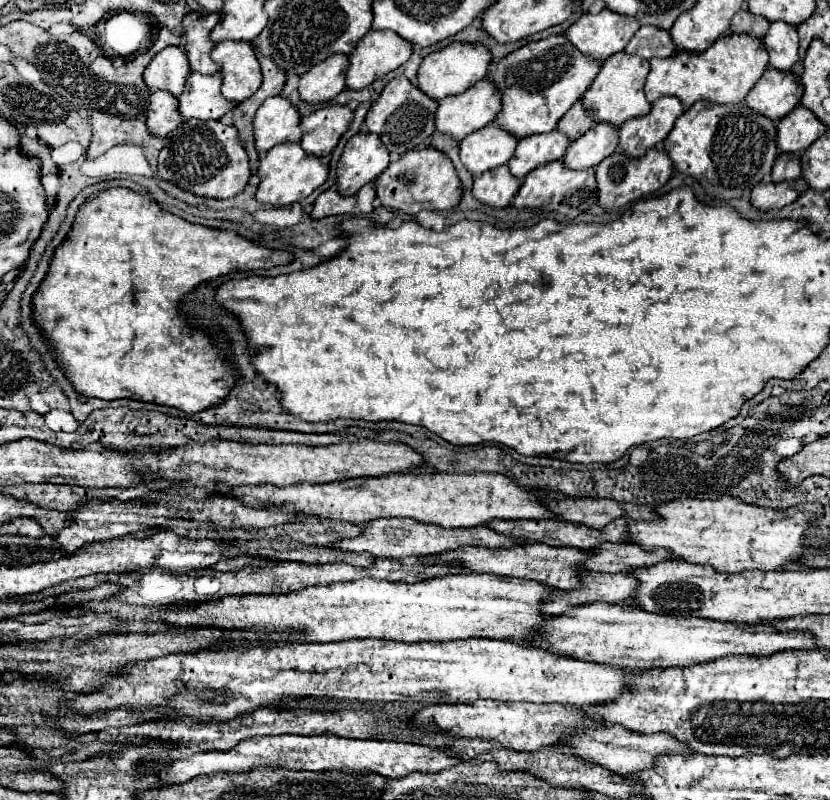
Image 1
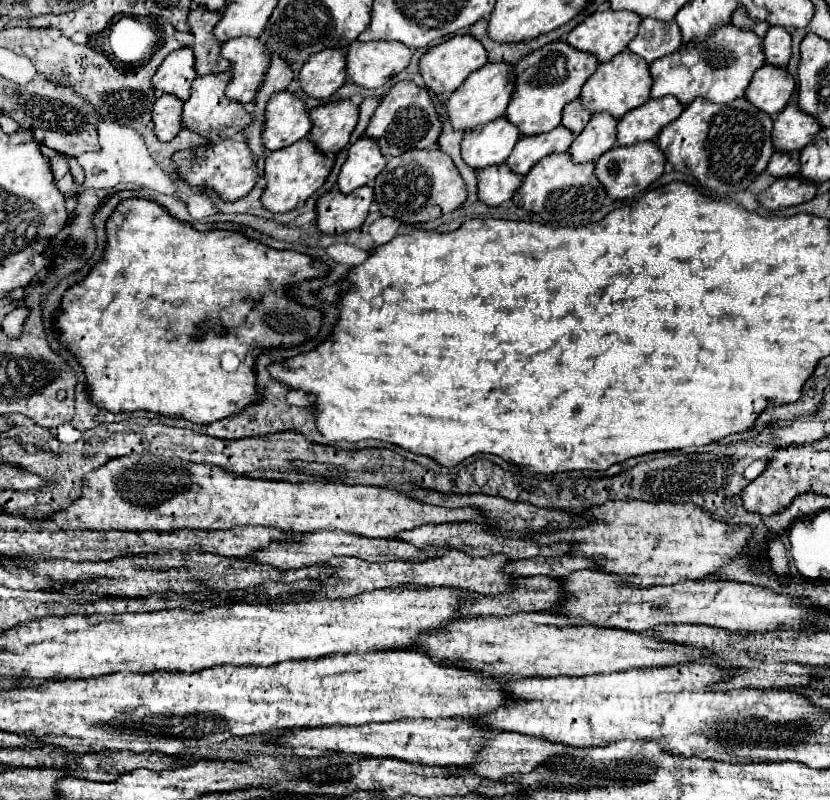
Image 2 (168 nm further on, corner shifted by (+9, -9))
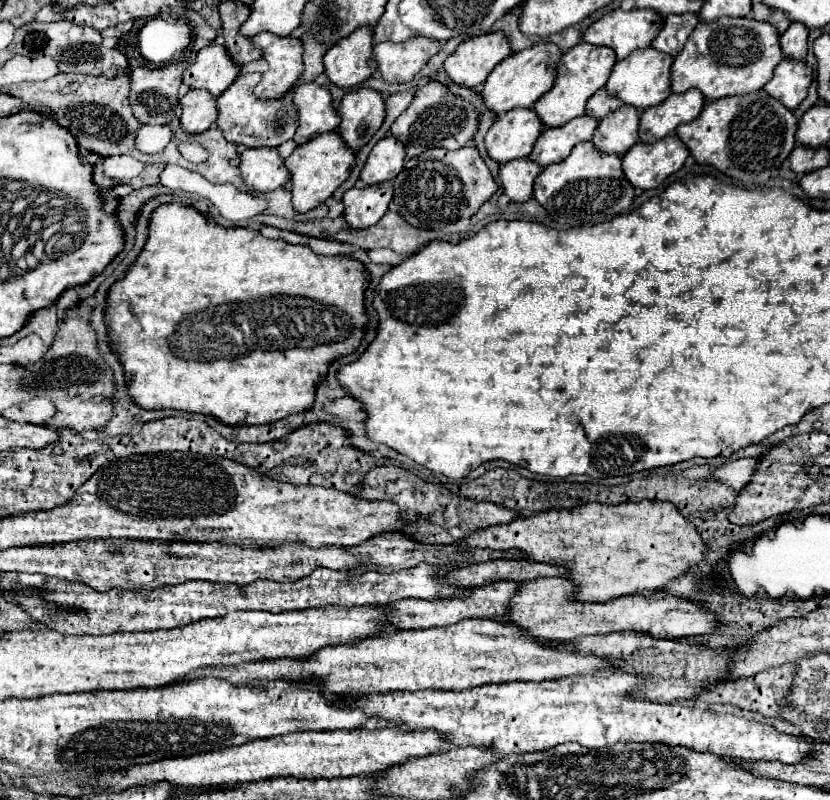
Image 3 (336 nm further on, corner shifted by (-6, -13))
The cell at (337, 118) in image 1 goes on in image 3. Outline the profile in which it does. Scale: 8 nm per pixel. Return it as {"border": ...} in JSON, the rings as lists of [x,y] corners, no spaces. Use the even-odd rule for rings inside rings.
{"border":[[[359,88],[343,96],[339,108],[339,136],[353,150],[363,148],[385,120],[385,100],[373,88]]]}

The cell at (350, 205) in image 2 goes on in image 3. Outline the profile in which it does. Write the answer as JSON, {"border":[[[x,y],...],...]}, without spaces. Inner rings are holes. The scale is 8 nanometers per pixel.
{"border":[[[373,184],[351,188],[343,196],[345,220],[351,228],[369,228],[381,220],[393,198],[393,184]]]}

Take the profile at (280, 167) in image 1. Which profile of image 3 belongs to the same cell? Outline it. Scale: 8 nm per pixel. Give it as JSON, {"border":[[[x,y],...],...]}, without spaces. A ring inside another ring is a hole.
{"border":[[[337,132],[321,134],[293,150],[293,154],[285,160],[287,170],[291,172],[293,182],[293,208],[297,212],[309,212],[323,204],[351,174],[351,168],[355,164],[355,152],[343,142],[343,138]]]}

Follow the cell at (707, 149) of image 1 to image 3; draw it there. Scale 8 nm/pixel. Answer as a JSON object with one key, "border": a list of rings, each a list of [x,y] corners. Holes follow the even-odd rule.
{"border":[[[765,90],[707,102],[701,114],[677,128],[677,136],[699,164],[713,164],[743,186],[763,186],[795,146],[797,118]]]}

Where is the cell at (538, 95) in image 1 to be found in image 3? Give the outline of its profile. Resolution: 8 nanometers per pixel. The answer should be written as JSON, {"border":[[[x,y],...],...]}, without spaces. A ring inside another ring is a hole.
{"border":[[[579,42],[569,52],[565,52],[561,56],[561,64],[559,64],[553,88],[547,94],[543,94],[533,106],[537,116],[543,120],[543,124],[549,128],[555,128],[581,116],[585,112],[587,100],[595,94],[595,90],[605,86],[615,62],[617,62],[615,52],[607,46],[591,46],[587,42]]]}

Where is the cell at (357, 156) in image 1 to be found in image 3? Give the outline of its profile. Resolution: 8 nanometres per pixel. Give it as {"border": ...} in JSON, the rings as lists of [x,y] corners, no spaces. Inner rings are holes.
{"border":[[[385,136],[373,146],[361,170],[361,184],[371,186],[393,180],[403,170],[403,164],[405,164],[405,146],[393,136]]]}

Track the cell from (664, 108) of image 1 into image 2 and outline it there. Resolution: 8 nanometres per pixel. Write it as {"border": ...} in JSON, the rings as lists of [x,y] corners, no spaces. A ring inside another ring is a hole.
{"border":[[[674,96],[650,98],[618,120],[618,144],[632,146],[644,140],[656,140],[660,130],[676,120],[682,110],[684,106]]]}

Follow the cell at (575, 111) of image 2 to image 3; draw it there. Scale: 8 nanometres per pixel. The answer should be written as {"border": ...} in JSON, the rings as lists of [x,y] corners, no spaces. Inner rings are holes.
{"border":[[[599,88],[587,102],[587,114],[601,120],[603,116],[607,116],[609,112],[613,112],[615,108],[621,106],[621,100],[615,96],[609,96],[605,88]]]}

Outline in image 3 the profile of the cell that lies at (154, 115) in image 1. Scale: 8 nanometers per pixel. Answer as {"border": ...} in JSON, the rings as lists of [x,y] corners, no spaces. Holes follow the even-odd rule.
{"border":[[[189,90],[181,98],[181,126],[185,132],[199,134],[209,130],[217,120],[215,96],[207,90]]]}

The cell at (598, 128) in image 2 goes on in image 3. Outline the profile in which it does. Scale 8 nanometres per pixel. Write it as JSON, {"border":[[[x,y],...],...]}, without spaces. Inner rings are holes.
{"border":[[[623,104],[615,112],[607,114],[593,136],[595,146],[601,152],[623,156],[639,140],[639,110]]]}

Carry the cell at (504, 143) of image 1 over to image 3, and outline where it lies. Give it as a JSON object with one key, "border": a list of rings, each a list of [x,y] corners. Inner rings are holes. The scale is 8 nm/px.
{"border":[[[513,108],[503,116],[497,116],[495,124],[485,136],[489,156],[499,164],[531,154],[543,122],[533,108]]]}

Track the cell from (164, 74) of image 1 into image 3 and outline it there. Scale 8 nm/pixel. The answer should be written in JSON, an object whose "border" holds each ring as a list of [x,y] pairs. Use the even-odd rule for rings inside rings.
{"border":[[[209,44],[197,54],[193,66],[183,74],[183,82],[191,88],[205,88],[213,96],[221,96],[239,76],[241,66],[229,56],[223,44]]]}

